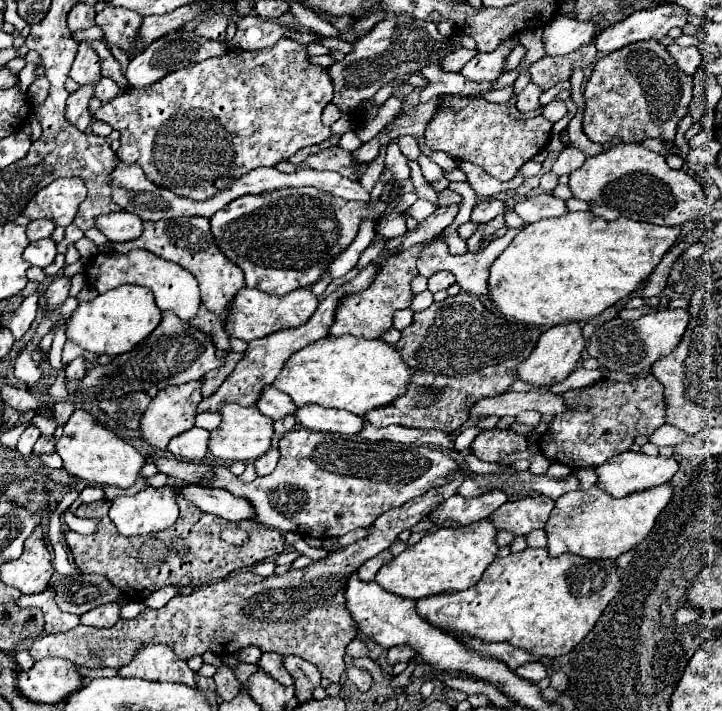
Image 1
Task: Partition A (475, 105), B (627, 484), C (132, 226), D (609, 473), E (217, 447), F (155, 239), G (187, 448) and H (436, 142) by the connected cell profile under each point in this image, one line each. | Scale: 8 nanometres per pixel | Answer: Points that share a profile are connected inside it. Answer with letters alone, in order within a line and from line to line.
A H
B D
C
E
F
G

